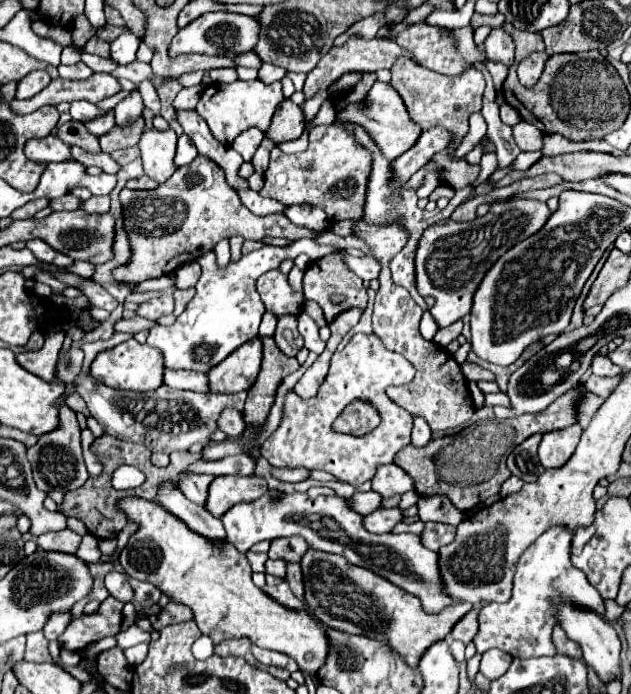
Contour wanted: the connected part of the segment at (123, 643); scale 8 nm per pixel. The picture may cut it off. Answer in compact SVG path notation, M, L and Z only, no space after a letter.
M137 625L129 627L127 631L117 633L115 637L117 637L117 645L123 650L127 649L127 647L133 647L133 645L137 645L137 643L149 643L151 641L150 633L143 629L139 629Z

